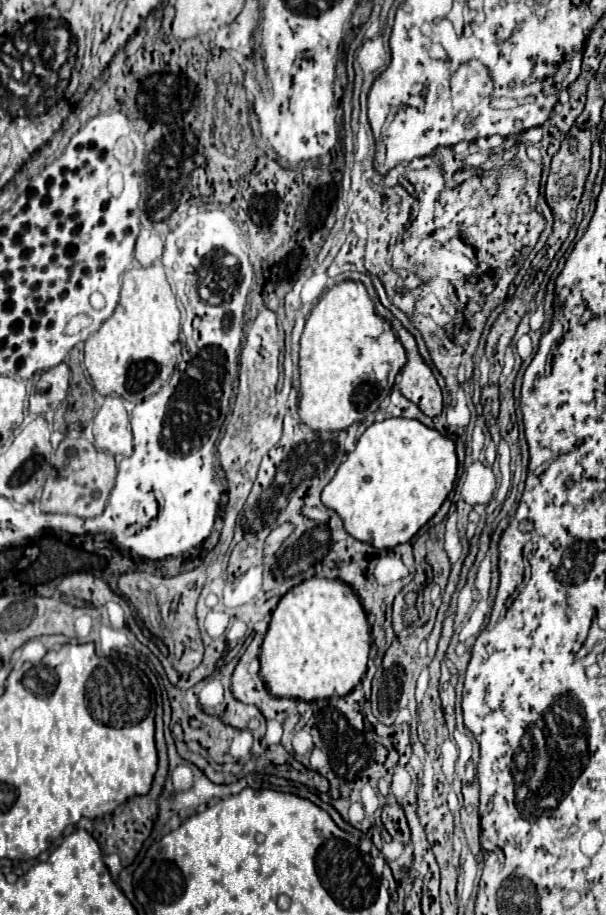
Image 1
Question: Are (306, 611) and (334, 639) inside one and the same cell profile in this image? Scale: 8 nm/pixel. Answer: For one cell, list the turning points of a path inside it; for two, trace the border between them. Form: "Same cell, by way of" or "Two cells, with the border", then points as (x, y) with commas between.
Same cell, by way of (321, 624)

